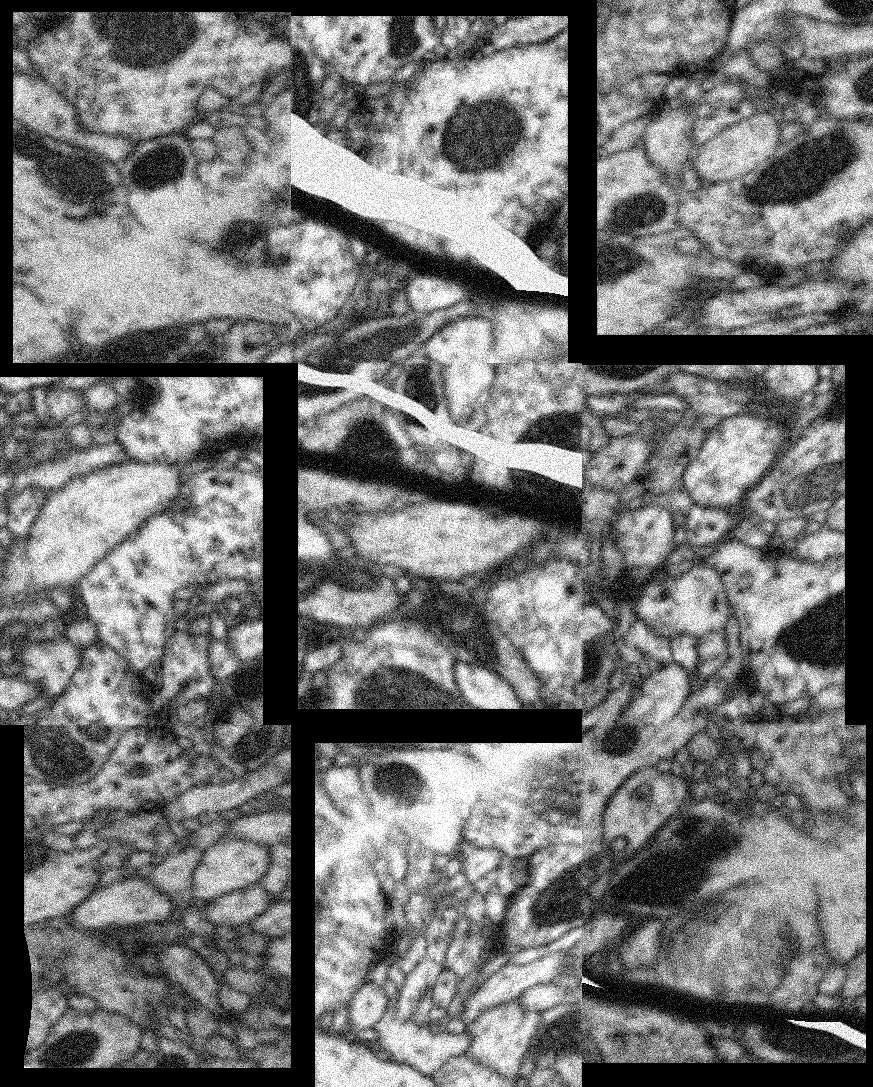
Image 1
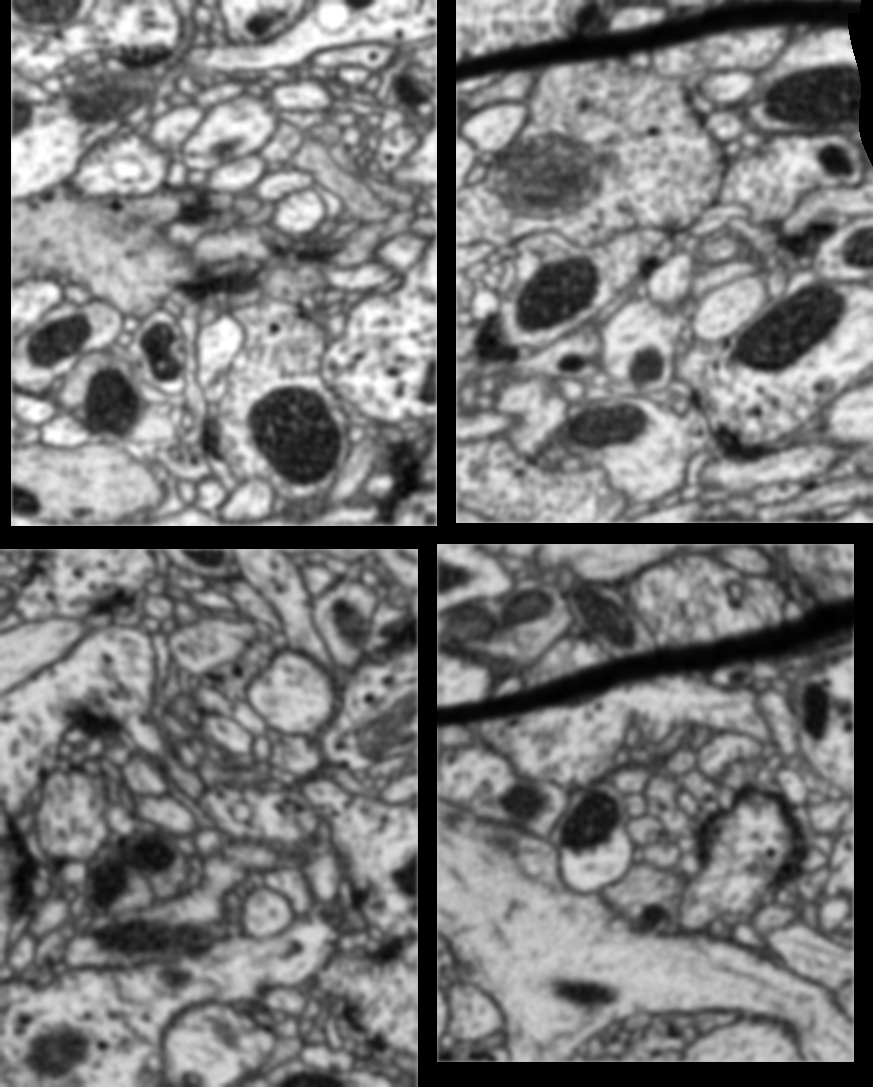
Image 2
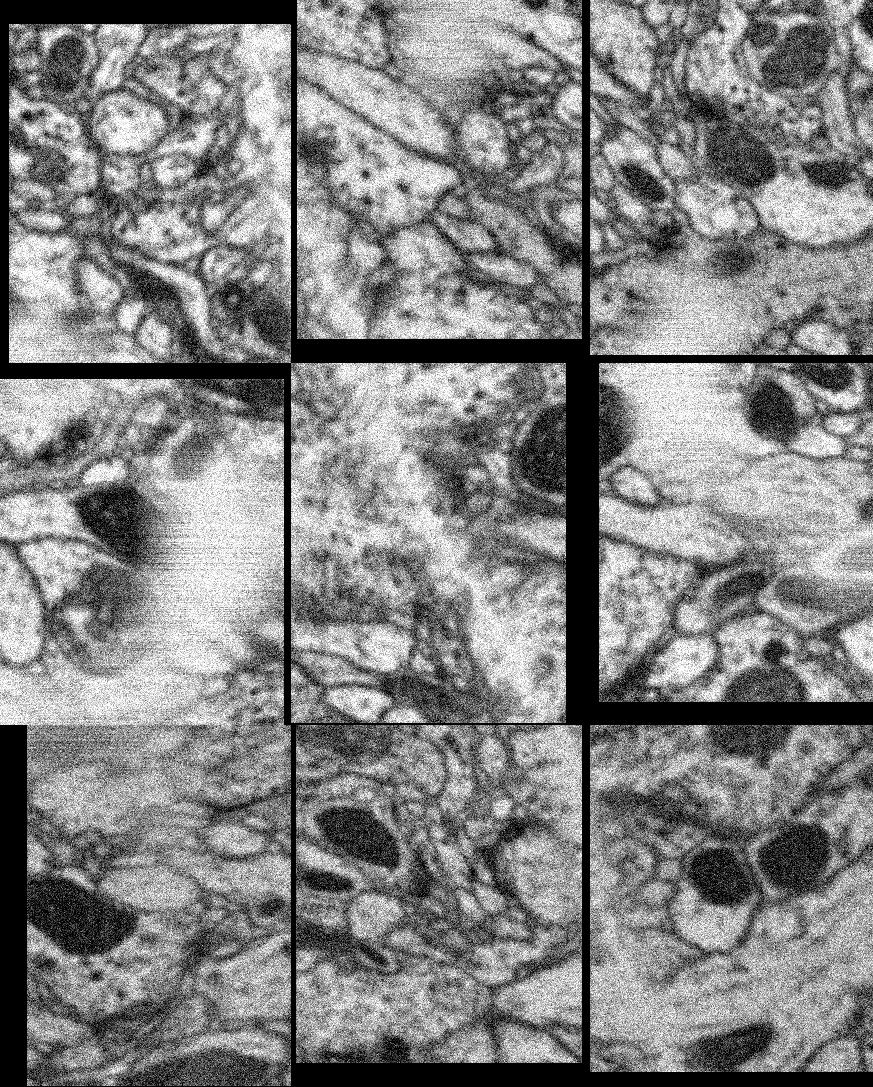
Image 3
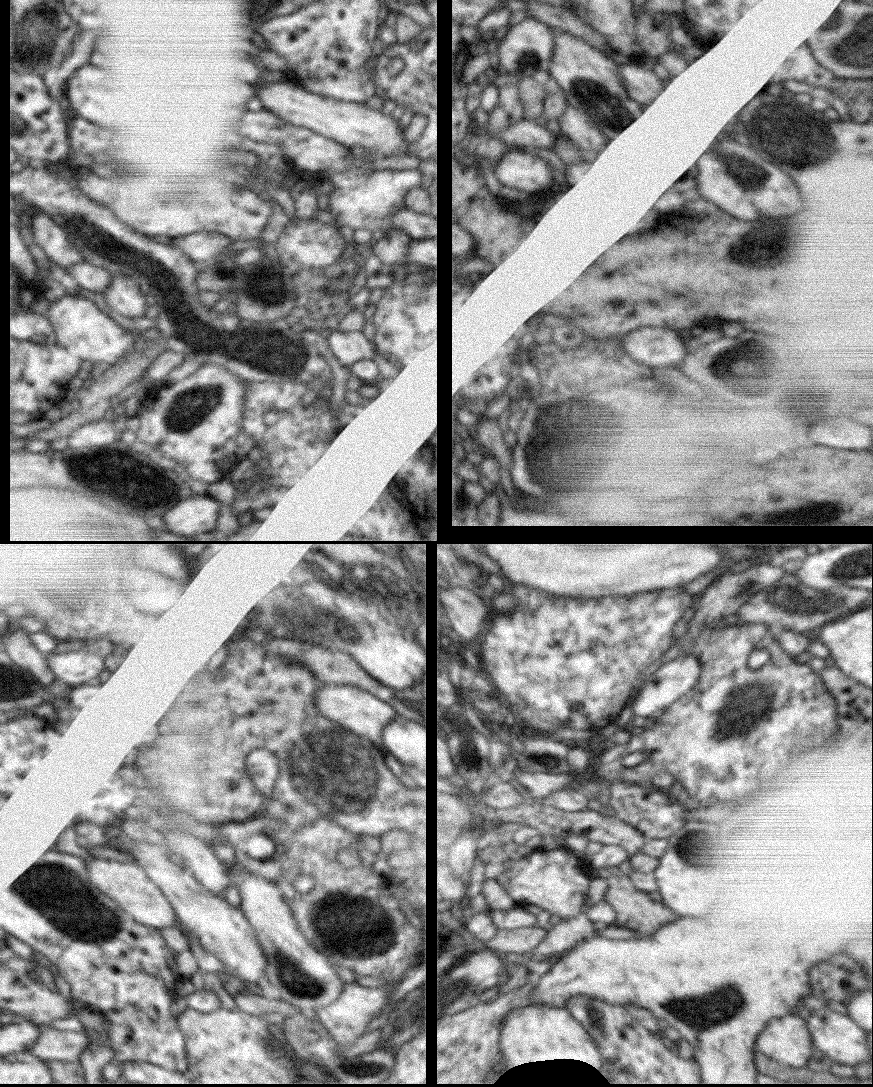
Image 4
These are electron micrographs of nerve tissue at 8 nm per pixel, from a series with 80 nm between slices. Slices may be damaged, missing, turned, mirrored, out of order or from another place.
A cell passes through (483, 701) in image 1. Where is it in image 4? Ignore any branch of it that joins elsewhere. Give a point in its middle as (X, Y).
(671, 682)

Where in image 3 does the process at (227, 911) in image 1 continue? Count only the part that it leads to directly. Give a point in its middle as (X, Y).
(627, 205)

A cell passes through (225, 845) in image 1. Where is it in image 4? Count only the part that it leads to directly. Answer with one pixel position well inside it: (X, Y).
(591, 82)

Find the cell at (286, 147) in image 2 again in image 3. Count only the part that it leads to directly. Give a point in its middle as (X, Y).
(601, 177)

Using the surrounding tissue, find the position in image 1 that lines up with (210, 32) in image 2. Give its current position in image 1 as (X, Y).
(210, 770)

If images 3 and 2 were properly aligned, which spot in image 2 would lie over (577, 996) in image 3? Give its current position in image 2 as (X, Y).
(721, 972)

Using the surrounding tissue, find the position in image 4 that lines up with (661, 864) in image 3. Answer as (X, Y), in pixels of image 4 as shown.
(656, 843)

